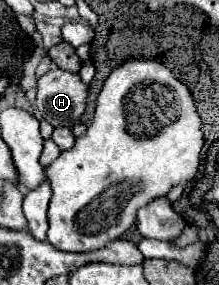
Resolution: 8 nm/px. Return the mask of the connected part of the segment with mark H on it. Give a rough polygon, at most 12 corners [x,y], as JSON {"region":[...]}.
{"region":[[62,69],[37,80],[35,104],[54,127],[72,127],[88,87]]}

